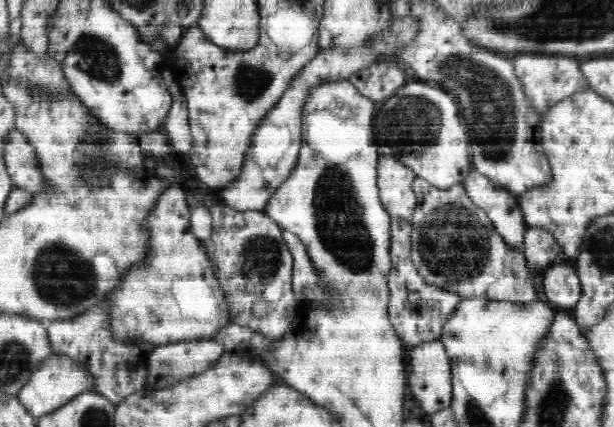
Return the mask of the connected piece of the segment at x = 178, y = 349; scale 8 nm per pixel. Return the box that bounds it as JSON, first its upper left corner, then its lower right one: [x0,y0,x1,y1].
[147,340,225,390]

